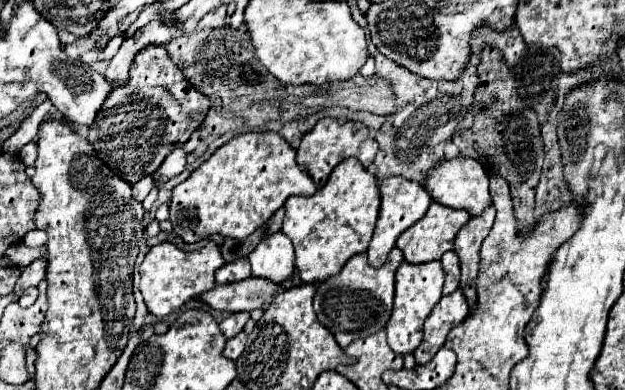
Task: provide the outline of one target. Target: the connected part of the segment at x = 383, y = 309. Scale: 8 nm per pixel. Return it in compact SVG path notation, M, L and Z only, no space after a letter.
M397 247L391 249L387 261L377 269L367 263L365 253L359 253L345 263L339 275L329 277L317 287L317 293L313 299L317 319L319 323L323 323L323 327L327 327L335 335L341 349L345 349L351 341L373 335L375 331L387 325L393 309L395 271L401 265L401 261L403 261L403 253Z

